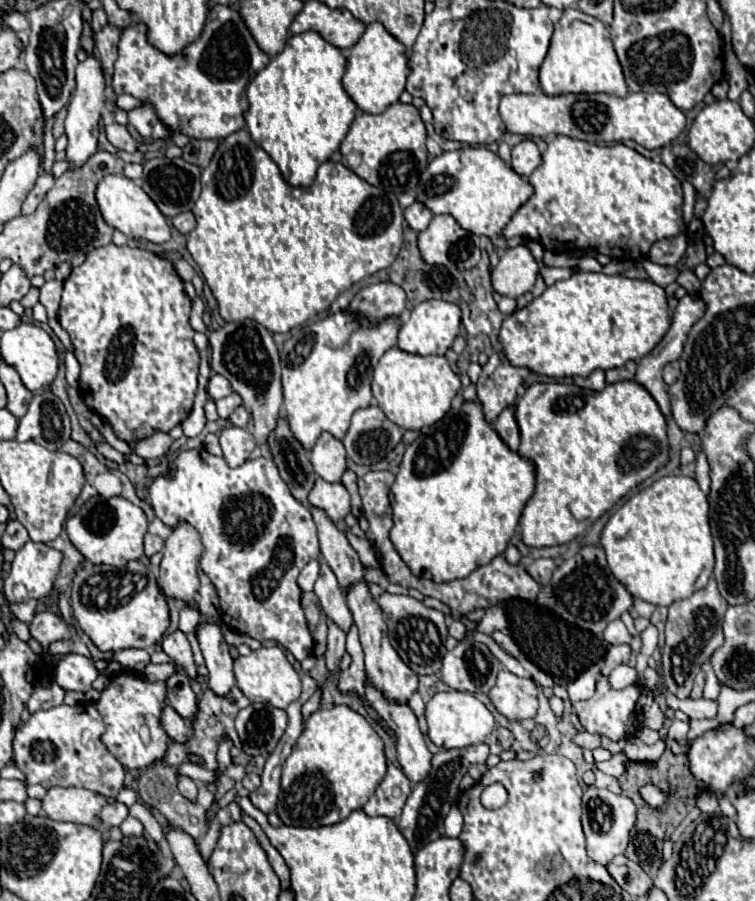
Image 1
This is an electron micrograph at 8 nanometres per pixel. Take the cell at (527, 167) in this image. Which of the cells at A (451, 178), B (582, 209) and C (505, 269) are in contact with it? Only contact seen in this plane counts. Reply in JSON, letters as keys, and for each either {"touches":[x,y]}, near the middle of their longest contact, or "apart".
{"A":{"touches":[515,171]},"B":{"touches":[537,166]},"C":"apart"}

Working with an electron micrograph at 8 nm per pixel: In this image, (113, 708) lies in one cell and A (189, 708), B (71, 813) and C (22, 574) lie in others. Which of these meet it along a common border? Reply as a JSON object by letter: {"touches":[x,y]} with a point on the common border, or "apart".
{"A":{"touches":[167,692]},"B":"apart","C":"apart"}

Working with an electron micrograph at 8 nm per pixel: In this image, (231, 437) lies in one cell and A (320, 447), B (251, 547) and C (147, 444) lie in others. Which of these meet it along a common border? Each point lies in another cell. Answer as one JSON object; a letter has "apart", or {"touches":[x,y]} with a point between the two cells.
{"A":"apart","B":{"touches":[231,466]},"C":"apart"}

